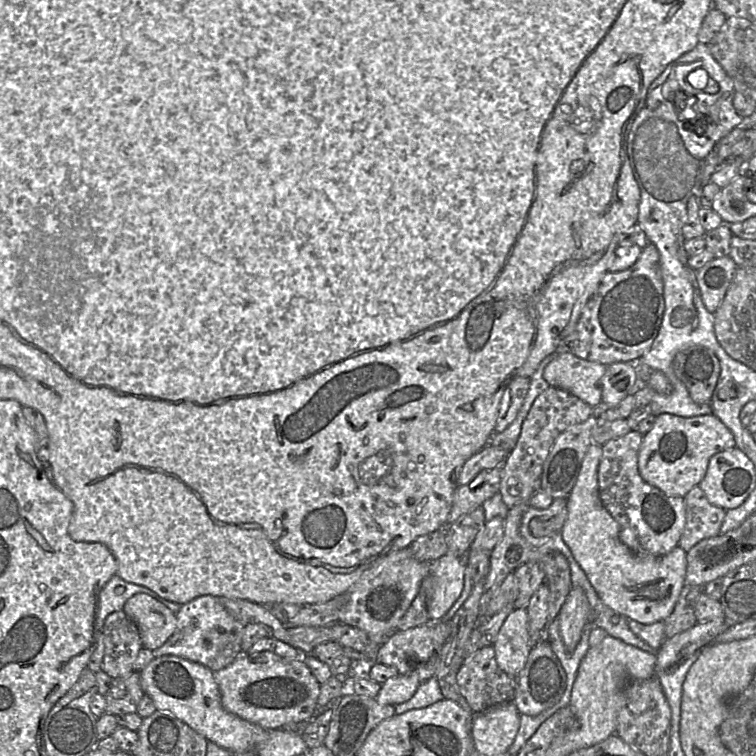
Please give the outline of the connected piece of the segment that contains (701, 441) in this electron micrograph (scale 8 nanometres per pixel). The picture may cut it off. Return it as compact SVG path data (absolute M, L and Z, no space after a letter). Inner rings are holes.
M662 413L656 417L652 429L643 436L638 452L638 470L645 482L658 488L667 496L684 498L704 478L710 458L720 451L735 446L732 432L714 414L680 417L670 413Z

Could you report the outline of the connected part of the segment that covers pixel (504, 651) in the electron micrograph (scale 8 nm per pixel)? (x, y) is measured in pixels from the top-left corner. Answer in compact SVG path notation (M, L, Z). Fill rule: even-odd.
M515 608L508 615L492 646L495 649L498 666L517 678L534 646L529 635L527 609Z

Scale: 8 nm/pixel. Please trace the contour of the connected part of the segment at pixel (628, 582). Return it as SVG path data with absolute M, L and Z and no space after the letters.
M592 443L567 498L568 512L562 538L606 606L627 620L642 624L663 622L673 612L685 585L687 553L678 545L665 555L655 556L634 552L622 543L620 525L600 499L598 467L601 456L602 445Z

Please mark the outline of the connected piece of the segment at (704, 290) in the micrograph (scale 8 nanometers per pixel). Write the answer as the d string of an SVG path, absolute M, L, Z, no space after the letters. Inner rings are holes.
M729 256L714 258L696 271L702 301L706 309L715 313L721 304L733 278L737 266Z

